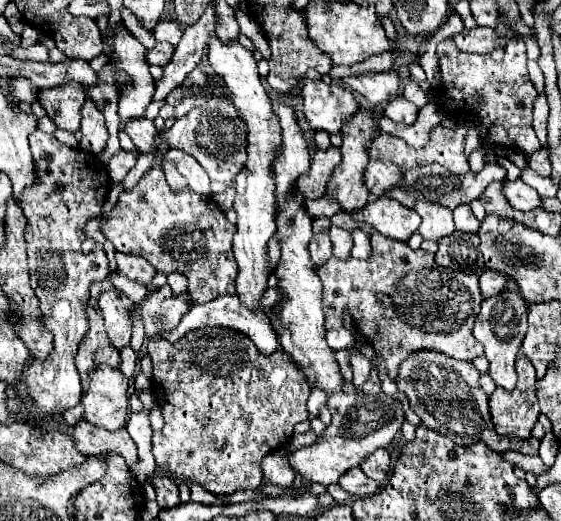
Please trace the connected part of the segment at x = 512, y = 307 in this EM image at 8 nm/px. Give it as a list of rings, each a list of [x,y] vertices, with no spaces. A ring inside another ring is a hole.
[[[505,290],[481,304],[481,312],[477,314],[473,334],[485,348],[485,356],[489,360],[487,374],[497,386],[503,386],[505,390],[515,388],[515,382],[517,382],[515,358],[521,348],[521,340],[525,338],[525,332],[527,332],[527,304],[525,300],[521,300],[519,292]]]

